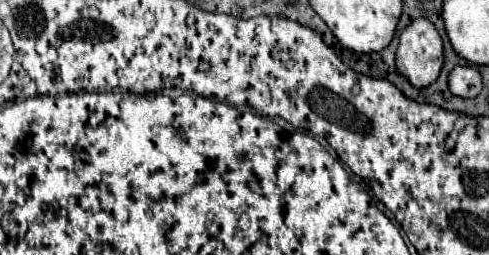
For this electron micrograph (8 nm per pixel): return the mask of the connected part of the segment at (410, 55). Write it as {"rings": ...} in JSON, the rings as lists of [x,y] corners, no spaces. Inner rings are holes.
{"rings":[[[419,18],[409,26],[411,28],[405,28],[399,38],[395,54],[397,70],[411,82],[411,86],[427,88],[437,80],[443,66],[443,44],[429,20]]]}

